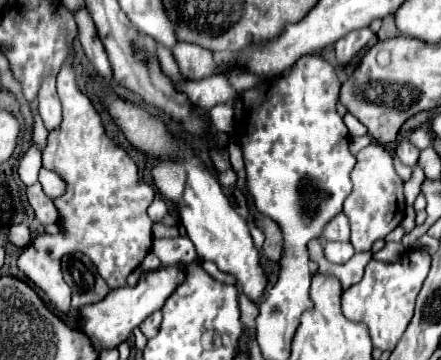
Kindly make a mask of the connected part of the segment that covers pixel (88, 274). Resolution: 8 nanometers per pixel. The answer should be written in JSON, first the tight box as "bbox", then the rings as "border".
{"bbox":[62,253,110,309],"border":[[[84,253],[66,255],[62,259],[62,273],[64,273],[64,281],[72,289],[74,309],[80,309],[82,305],[88,303],[98,303],[110,293],[110,287],[100,277],[90,257],[86,257]]]}

